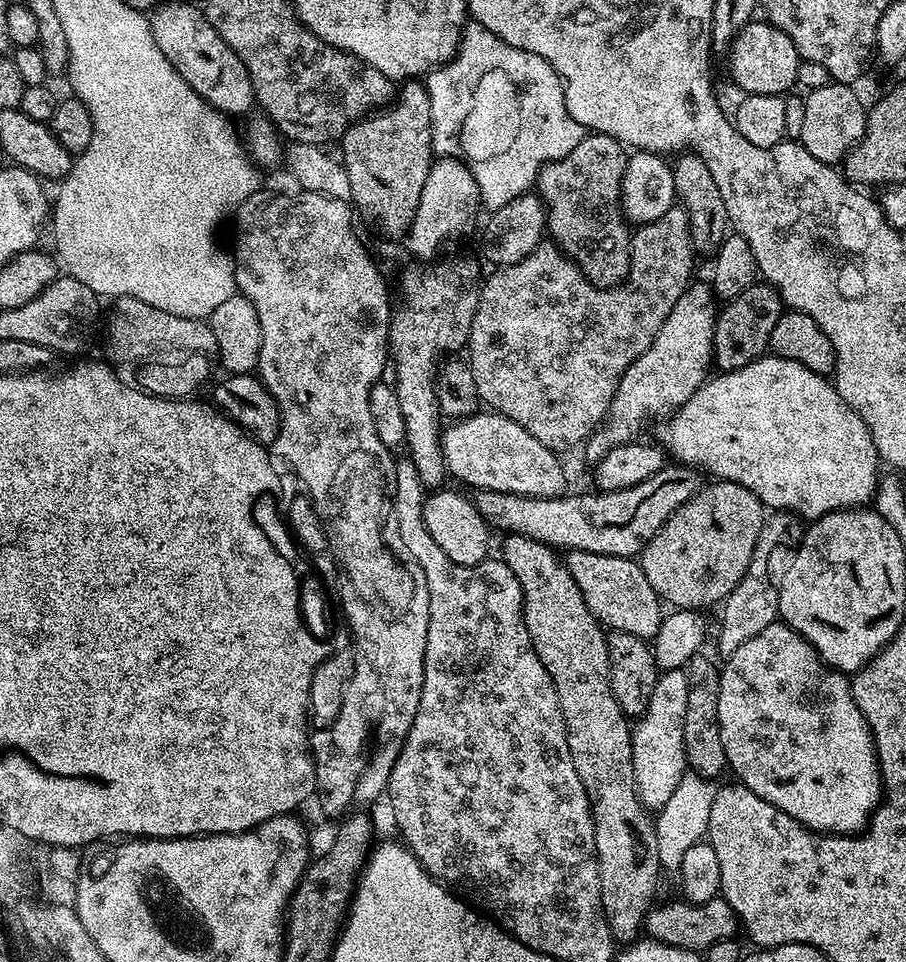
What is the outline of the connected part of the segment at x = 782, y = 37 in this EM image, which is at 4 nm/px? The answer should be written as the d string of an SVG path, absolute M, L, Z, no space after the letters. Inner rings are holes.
M753 19L732 40L732 47L726 53L732 80L741 88L741 93L749 96L770 94L784 96L791 88L797 87L798 66L801 58L794 42L782 30L778 30L763 19Z

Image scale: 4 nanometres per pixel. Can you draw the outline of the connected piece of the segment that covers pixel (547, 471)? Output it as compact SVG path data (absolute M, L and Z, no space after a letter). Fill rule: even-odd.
M484 410L449 424L452 425L441 431L445 469L451 477L453 475L472 489L530 497L556 497L567 491L566 474L559 455L512 419Z

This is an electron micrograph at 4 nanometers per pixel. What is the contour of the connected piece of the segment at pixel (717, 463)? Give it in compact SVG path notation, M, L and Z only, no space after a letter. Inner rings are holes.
M765 354L738 370L713 375L705 380L703 386L677 412L667 417L666 422L661 423L660 426L661 428L657 430L655 439L659 441L665 453L671 459L672 456L676 459L673 461L677 465L695 468L704 474L709 472L712 475L709 477L716 480L729 480L738 486L746 486L746 490L754 493L765 509L795 512L797 516L808 522L831 512L840 512L844 508L859 508L871 505L876 495L876 485L882 475L882 461L876 455L874 438L870 434L866 422L862 422L862 418L857 412L838 394L835 383L831 379L819 376L814 370L806 370L806 366L802 366L798 362L790 362L781 356Z

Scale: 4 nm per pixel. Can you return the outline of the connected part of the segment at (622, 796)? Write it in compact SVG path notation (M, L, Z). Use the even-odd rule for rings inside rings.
M515 534L505 535L503 540L502 559L506 566L510 566L510 570L514 570L514 578L518 578L518 586L522 586L526 630L530 634L532 645L542 666L546 666L554 682L554 690L558 694L558 706L562 706L562 718L566 722L568 731L570 758L586 790L588 803L592 806L596 861L600 871L600 897L604 917L617 941L631 942L641 935L644 919L654 907L654 901L657 899L656 887L660 884L662 867L659 862L658 838L655 837L653 817L641 802L640 795L636 793L636 779L632 765L633 725L629 717L624 715L622 706L618 706L618 698L614 698L614 690L610 686L608 636L600 621L590 610L590 606L586 606L582 598L582 590L578 590L578 582L574 582L570 570L564 565L557 549L551 544L543 544Z

